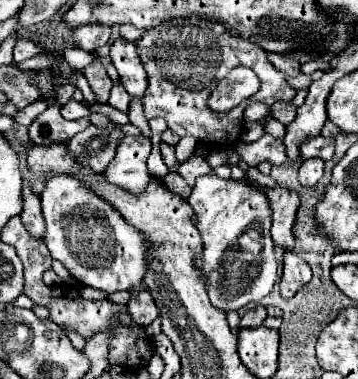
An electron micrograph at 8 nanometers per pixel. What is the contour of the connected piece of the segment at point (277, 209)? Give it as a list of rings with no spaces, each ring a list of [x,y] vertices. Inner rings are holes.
[[[264,186],[266,198],[270,200],[270,208],[272,208],[272,240],[284,248],[294,244],[294,234],[292,234],[292,226],[294,226],[294,218],[298,212],[298,196],[296,192],[288,192],[284,188],[268,188]]]

